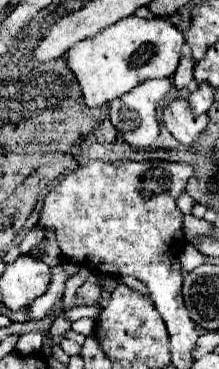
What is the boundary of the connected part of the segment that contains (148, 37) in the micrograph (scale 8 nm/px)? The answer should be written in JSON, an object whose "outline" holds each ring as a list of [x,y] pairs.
{"outline":[[[128,16],[94,38],[74,44],[74,48],[66,52],[66,60],[68,68],[78,78],[84,102],[96,108],[134,90],[148,78],[170,78],[178,68],[180,48],[184,42],[184,34],[166,18],[146,20]]]}

